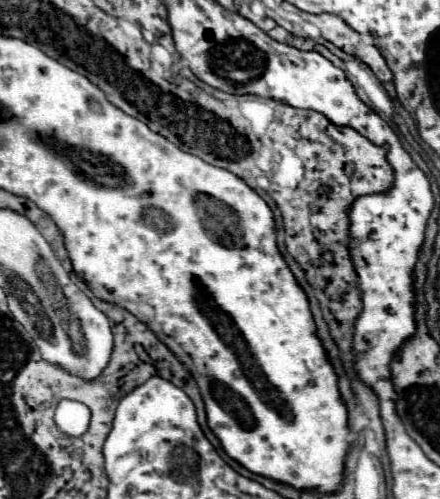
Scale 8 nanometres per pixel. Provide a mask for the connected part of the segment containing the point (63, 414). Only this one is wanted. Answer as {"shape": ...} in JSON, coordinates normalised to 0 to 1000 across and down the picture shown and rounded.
{"shape":[[[139,804],[125,820],[125,852],[157,876],[180,876],[202,860],[207,824],[180,804]]]}

